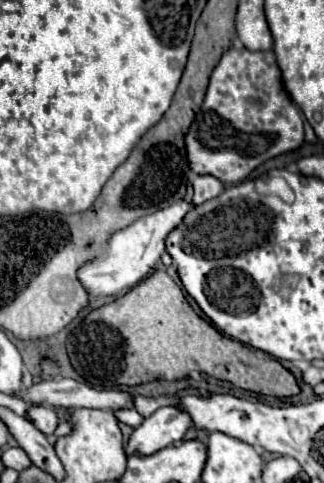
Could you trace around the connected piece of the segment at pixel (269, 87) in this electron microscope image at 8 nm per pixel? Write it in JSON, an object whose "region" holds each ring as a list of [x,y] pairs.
{"region":[[[232,47],[222,55],[210,77],[202,109],[184,137],[184,147],[194,173],[214,175],[234,185],[244,181],[264,161],[298,149],[302,141],[302,113],[284,89],[274,53],[238,51],[238,47]]]}

